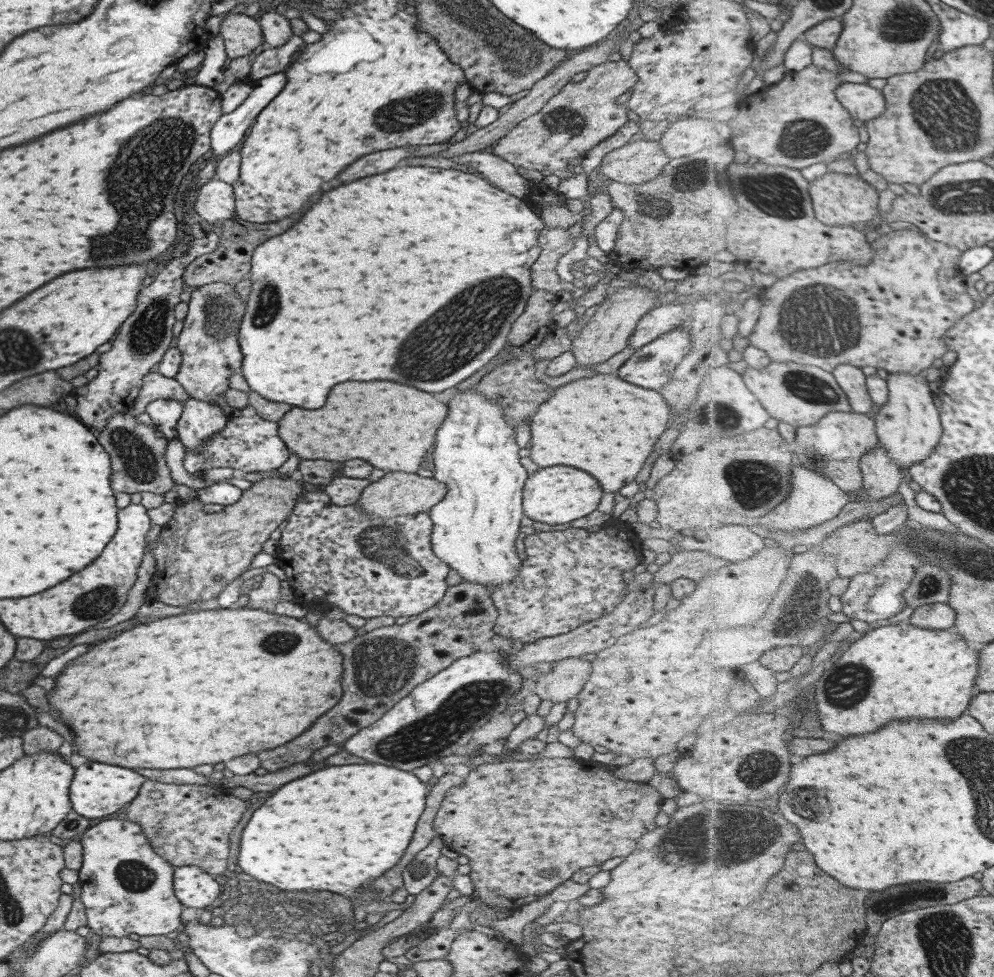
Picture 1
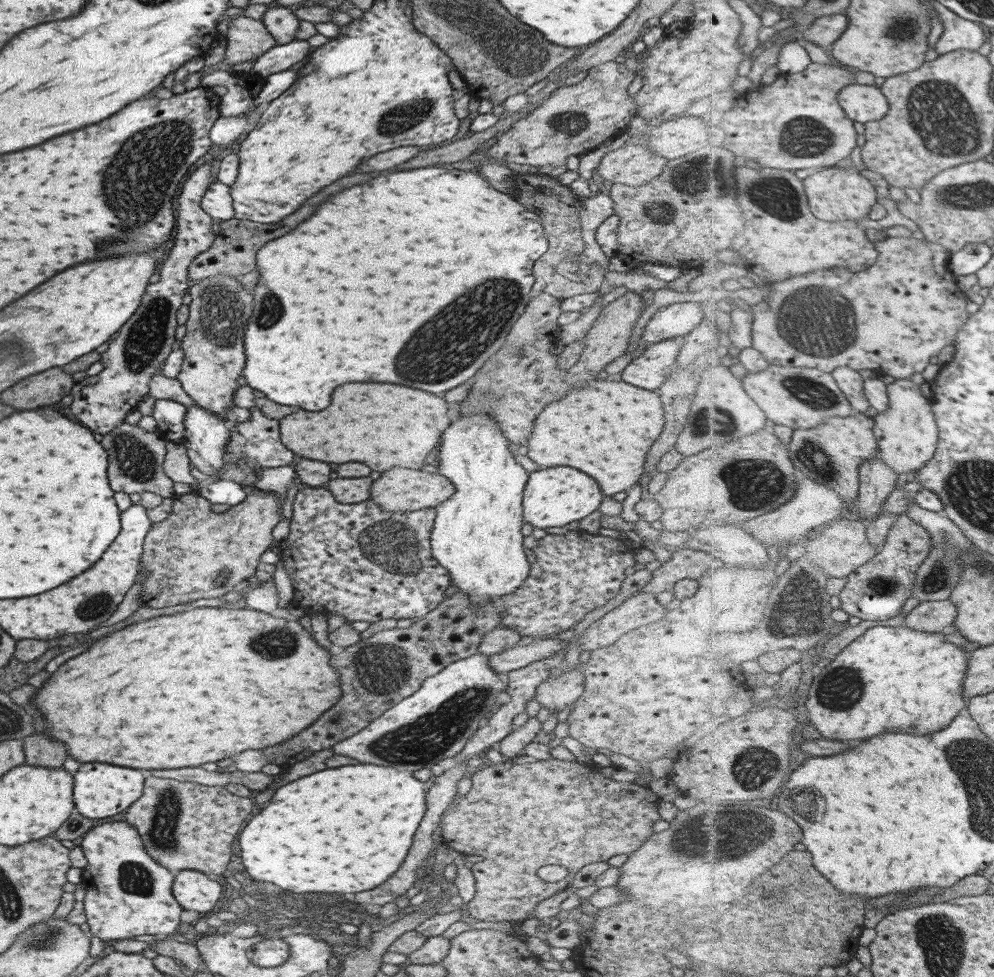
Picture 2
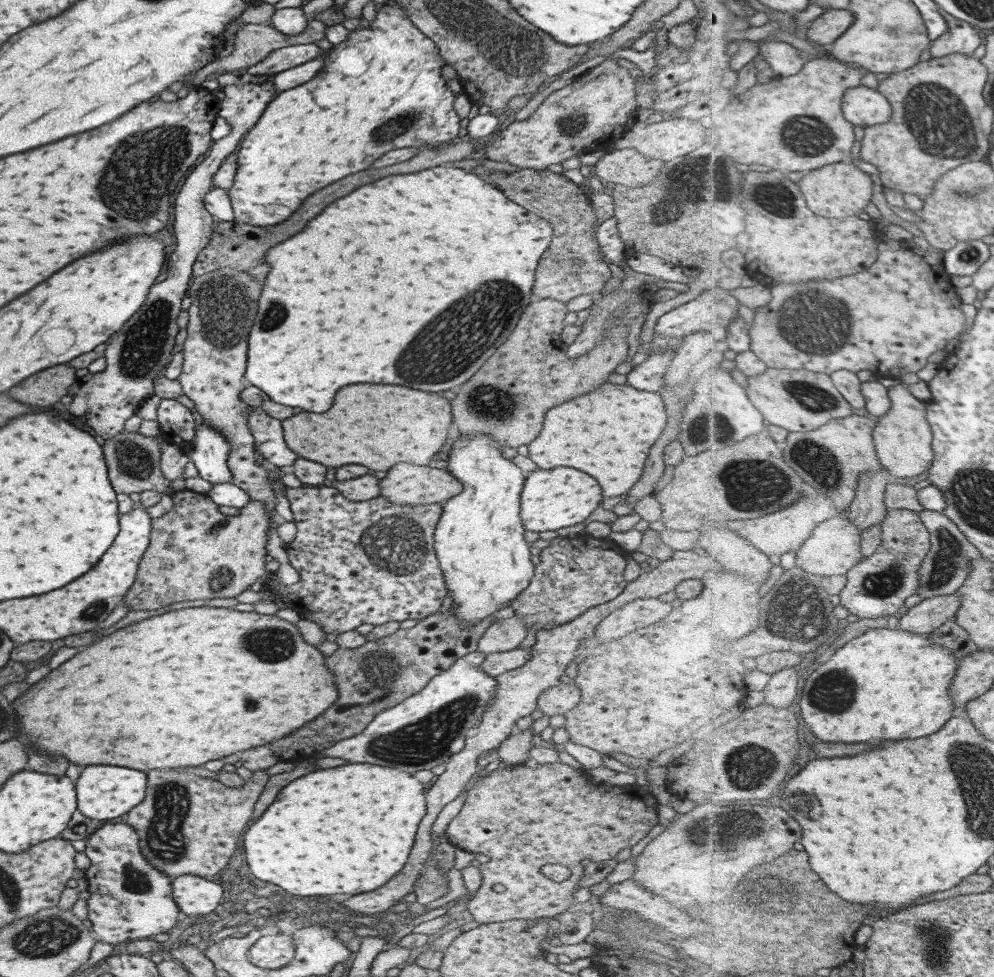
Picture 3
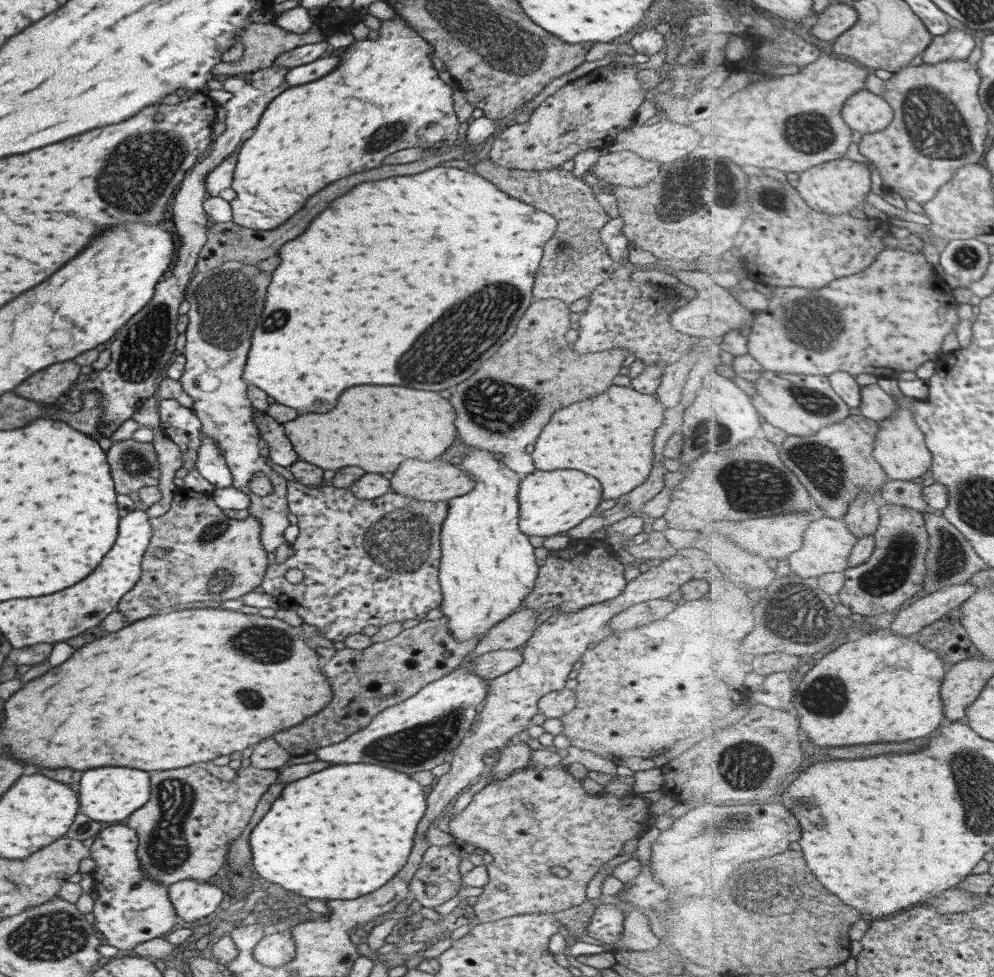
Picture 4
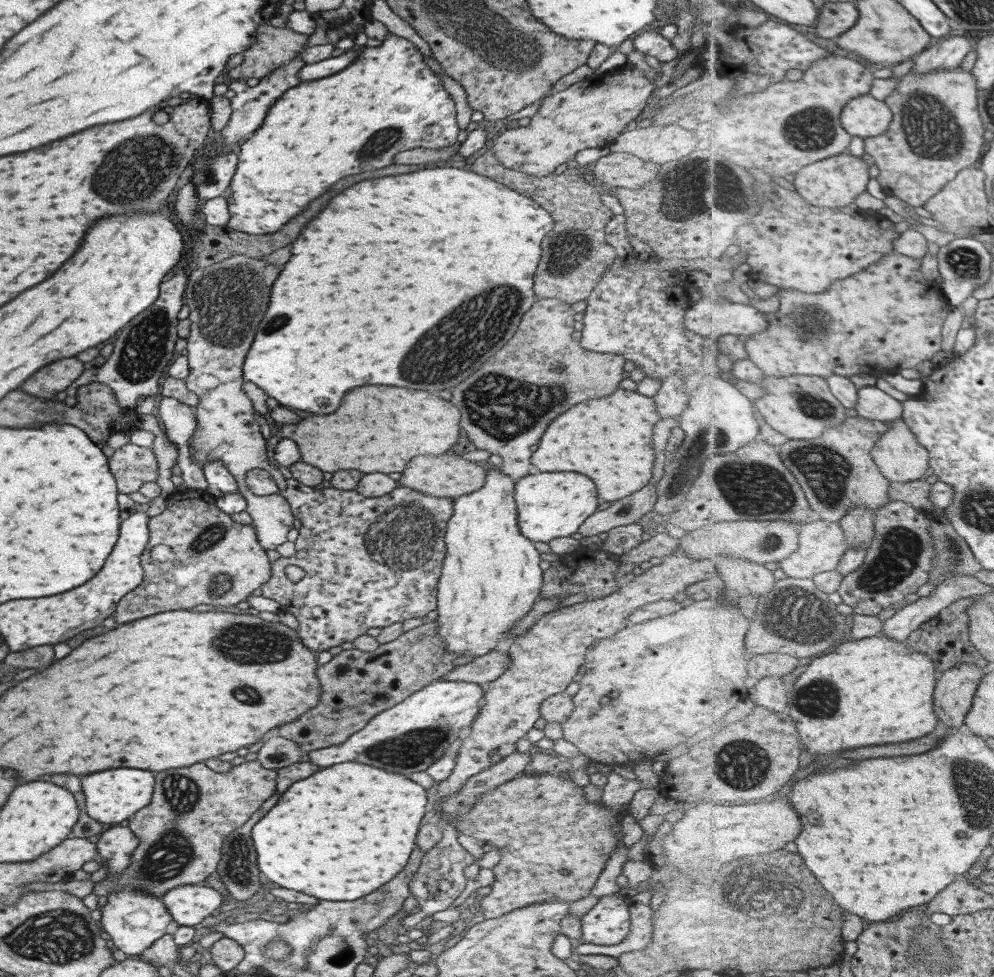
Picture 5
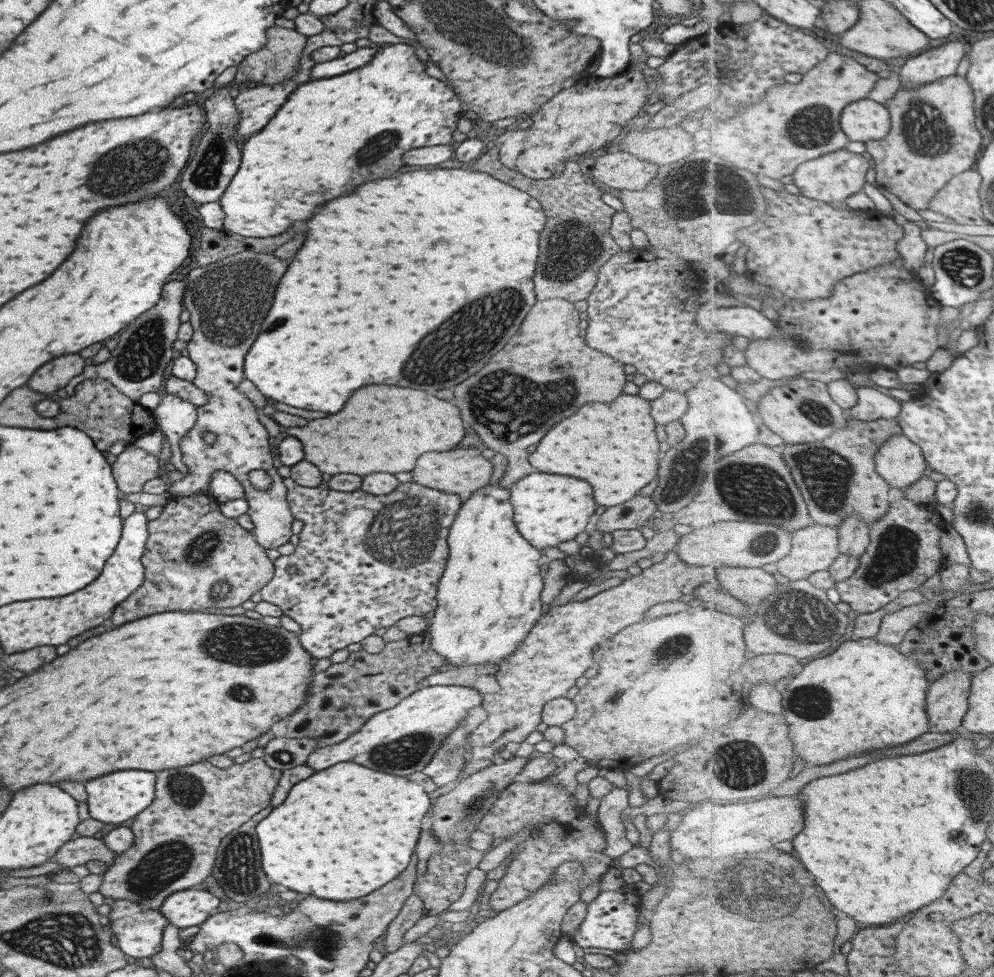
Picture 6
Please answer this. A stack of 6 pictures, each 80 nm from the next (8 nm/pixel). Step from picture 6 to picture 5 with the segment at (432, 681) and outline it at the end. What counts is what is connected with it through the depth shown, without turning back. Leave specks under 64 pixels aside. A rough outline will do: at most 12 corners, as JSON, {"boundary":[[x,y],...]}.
{"boundary":[[491,651],[456,666],[437,681],[475,684],[505,672],[506,651]]}

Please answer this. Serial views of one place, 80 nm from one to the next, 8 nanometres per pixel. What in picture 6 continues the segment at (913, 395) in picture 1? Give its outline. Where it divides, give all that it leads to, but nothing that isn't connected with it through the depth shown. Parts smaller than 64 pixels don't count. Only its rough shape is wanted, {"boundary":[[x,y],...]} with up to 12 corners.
{"boundary":[[904,432],[881,446],[876,464],[905,492],[931,473]]}

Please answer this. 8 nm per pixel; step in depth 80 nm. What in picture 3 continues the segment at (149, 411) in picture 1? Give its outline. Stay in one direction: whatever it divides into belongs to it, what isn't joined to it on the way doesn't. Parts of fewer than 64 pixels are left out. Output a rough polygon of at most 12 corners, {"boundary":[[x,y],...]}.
{"boundary":[[172,399],[156,414],[161,440],[188,450],[200,416]]}

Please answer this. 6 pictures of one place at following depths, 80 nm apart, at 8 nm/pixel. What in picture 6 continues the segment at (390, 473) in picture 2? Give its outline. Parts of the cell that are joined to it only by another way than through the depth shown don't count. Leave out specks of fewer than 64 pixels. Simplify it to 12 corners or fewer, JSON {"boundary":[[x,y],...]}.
{"boundary":[[468,446],[417,458],[410,481],[464,497],[493,466]]}

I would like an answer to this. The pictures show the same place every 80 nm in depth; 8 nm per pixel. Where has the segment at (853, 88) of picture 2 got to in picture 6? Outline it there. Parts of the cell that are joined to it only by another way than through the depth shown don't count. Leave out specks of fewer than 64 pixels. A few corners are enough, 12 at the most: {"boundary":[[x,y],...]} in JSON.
{"boundary":[[871,98],[845,107],[840,126],[851,141],[890,133],[886,104]]}

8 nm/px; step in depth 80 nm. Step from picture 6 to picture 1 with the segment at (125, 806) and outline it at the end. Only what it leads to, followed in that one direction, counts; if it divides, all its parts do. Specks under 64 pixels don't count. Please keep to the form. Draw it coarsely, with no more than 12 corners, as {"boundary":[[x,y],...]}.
{"boundary":[[99,762],[75,768],[71,808],[88,819],[135,798],[143,776]]}

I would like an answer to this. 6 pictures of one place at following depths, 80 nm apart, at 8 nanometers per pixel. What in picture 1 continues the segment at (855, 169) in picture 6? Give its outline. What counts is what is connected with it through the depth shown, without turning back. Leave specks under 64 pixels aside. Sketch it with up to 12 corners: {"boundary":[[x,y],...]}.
{"boundary":[[858,174],[811,180],[816,217],[855,226],[879,213],[879,191]]}

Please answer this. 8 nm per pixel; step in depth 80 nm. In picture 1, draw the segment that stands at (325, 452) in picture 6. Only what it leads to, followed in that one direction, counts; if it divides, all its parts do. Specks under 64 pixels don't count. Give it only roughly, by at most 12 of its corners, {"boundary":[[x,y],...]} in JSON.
{"boundary":[[343,382],[277,422],[305,460],[415,473],[445,404]]}

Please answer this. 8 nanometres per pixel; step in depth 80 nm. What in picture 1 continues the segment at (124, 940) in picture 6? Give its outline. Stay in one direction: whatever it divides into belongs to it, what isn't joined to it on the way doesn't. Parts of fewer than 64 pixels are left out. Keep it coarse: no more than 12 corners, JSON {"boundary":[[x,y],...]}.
{"boundary":[[139,824],[79,838],[86,926],[174,934],[172,870]]}

